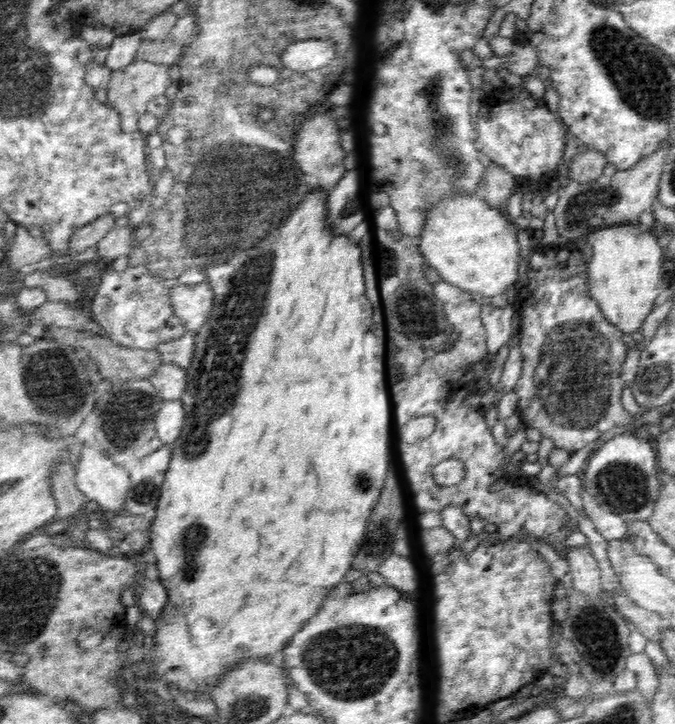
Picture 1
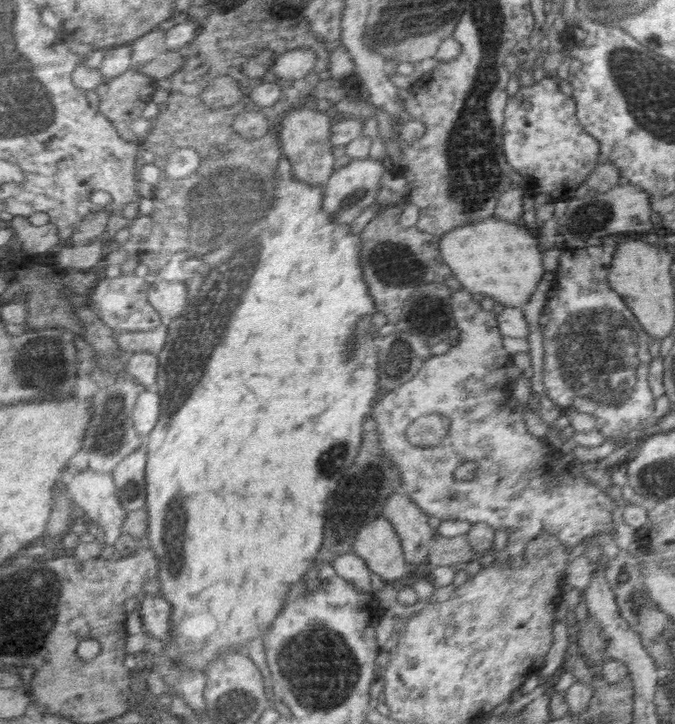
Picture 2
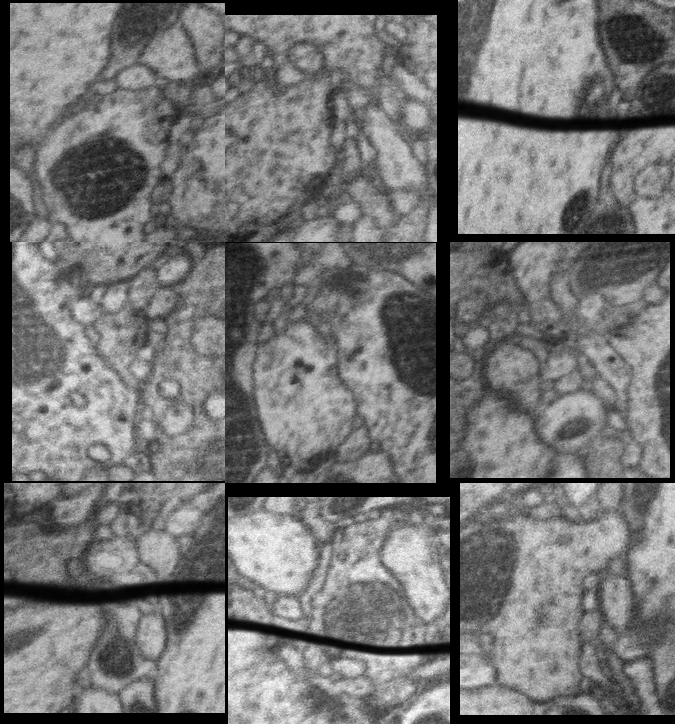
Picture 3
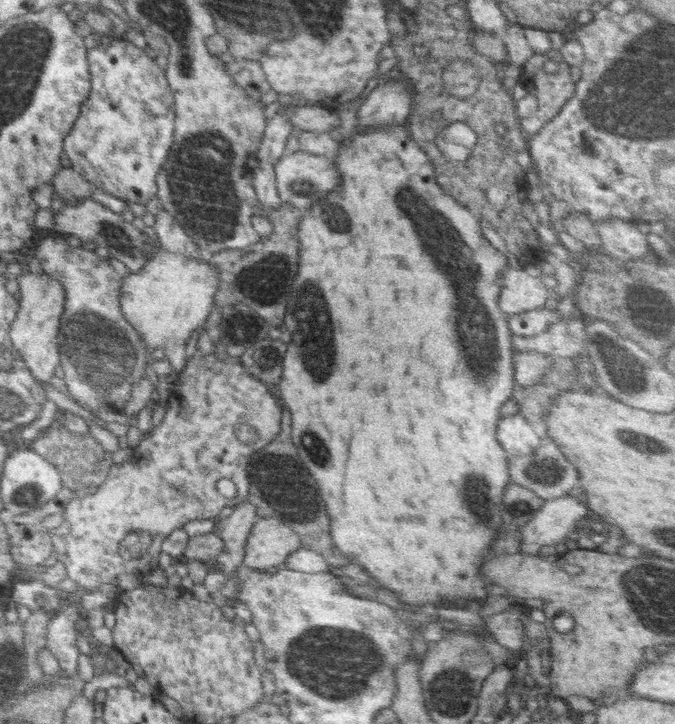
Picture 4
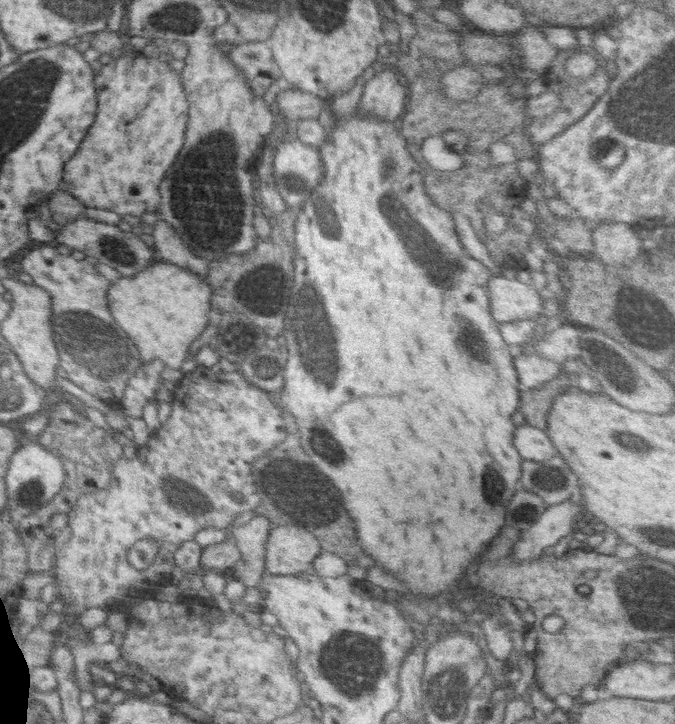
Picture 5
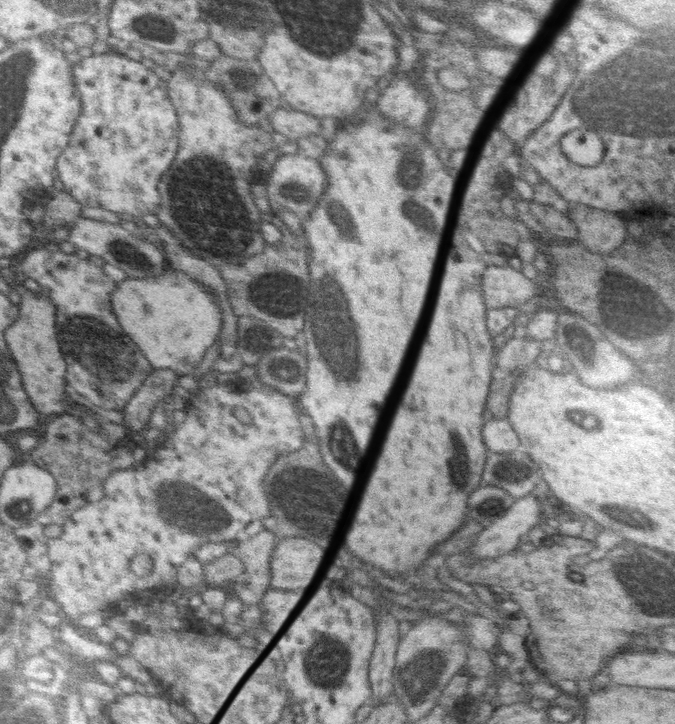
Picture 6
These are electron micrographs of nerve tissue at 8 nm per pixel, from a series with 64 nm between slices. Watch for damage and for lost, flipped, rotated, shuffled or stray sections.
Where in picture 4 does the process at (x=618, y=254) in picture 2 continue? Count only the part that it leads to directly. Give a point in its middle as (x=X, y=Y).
(x=35, y=335)

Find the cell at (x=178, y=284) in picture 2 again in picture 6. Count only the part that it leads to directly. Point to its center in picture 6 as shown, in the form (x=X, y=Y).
(x=504, y=286)

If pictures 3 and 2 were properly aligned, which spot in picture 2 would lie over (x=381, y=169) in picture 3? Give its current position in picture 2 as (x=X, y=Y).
(x=595, y=644)

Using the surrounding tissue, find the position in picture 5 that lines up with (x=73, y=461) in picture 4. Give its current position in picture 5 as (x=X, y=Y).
(x=81, y=454)

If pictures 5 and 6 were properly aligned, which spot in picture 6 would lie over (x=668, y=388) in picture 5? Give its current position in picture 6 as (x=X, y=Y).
(x=635, y=370)

